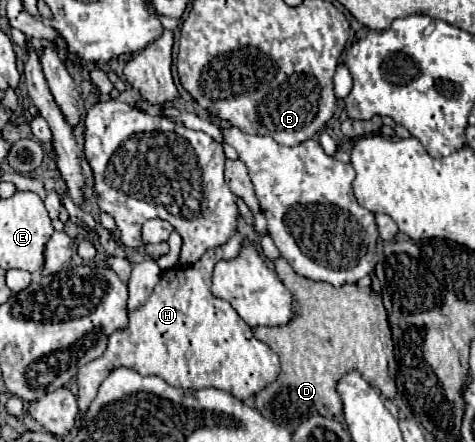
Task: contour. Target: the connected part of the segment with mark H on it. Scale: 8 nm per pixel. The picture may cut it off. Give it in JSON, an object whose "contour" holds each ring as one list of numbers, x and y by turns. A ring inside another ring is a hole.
{"contour":[[235,233,227,245,209,249,197,263,161,273,147,303,129,311,127,327,109,335,105,353,77,371,81,415,87,413,91,399,95,399,97,383,117,367,129,367,141,375,157,375,181,389,223,389,239,401,247,401,279,377,281,367,275,353,255,339,253,331,227,301,211,295,213,267,227,257,239,257,243,243,245,235]]}

